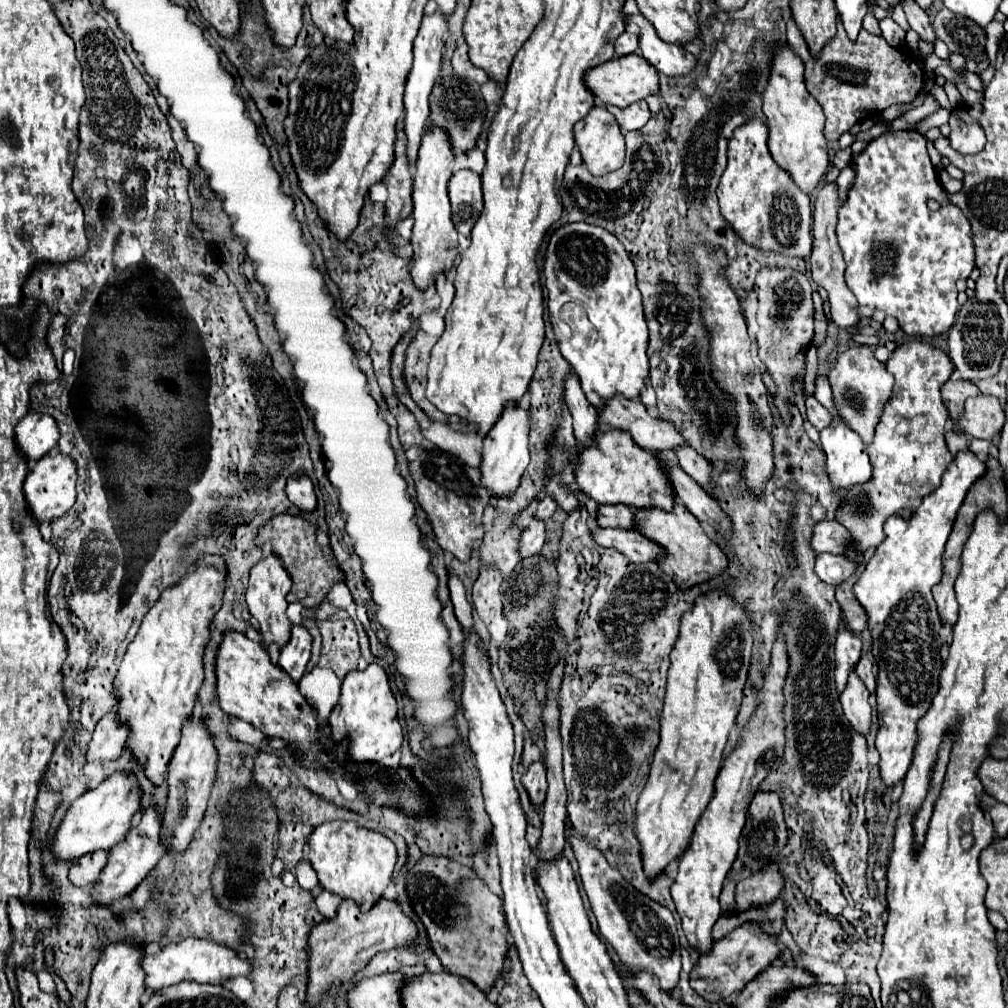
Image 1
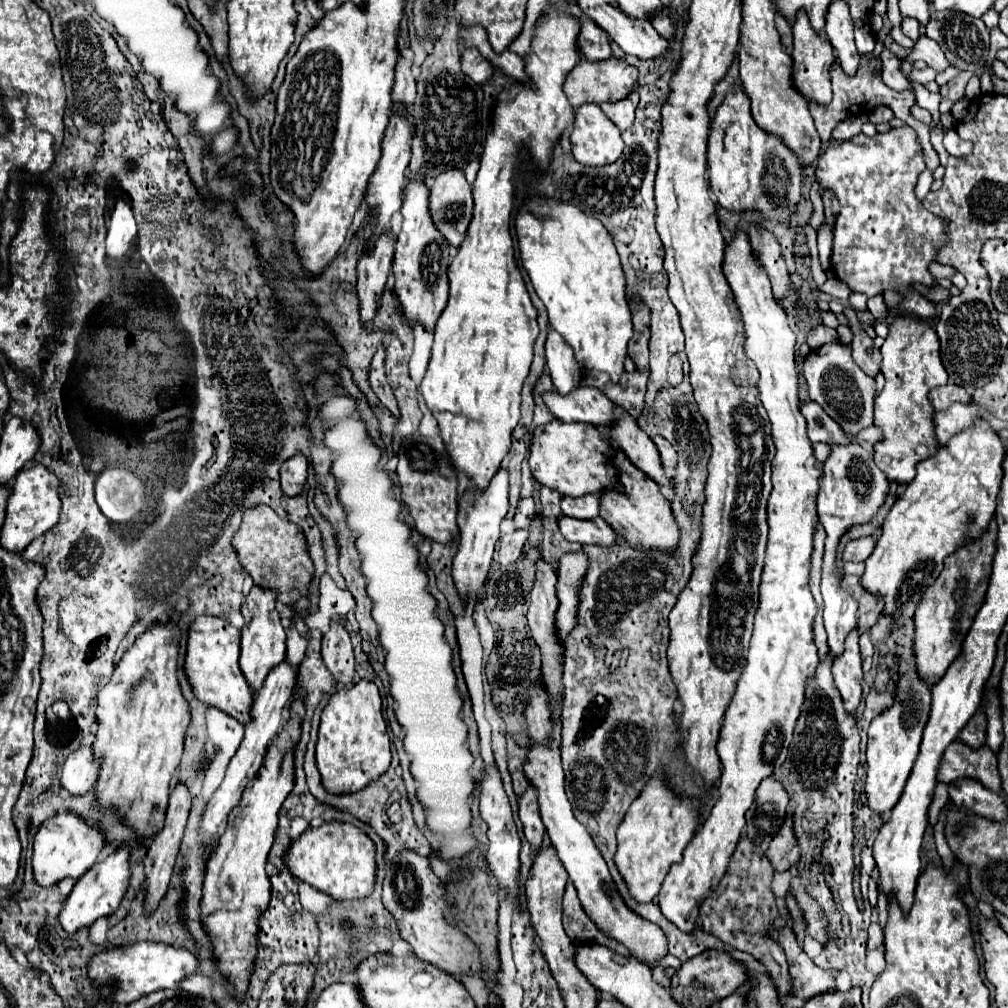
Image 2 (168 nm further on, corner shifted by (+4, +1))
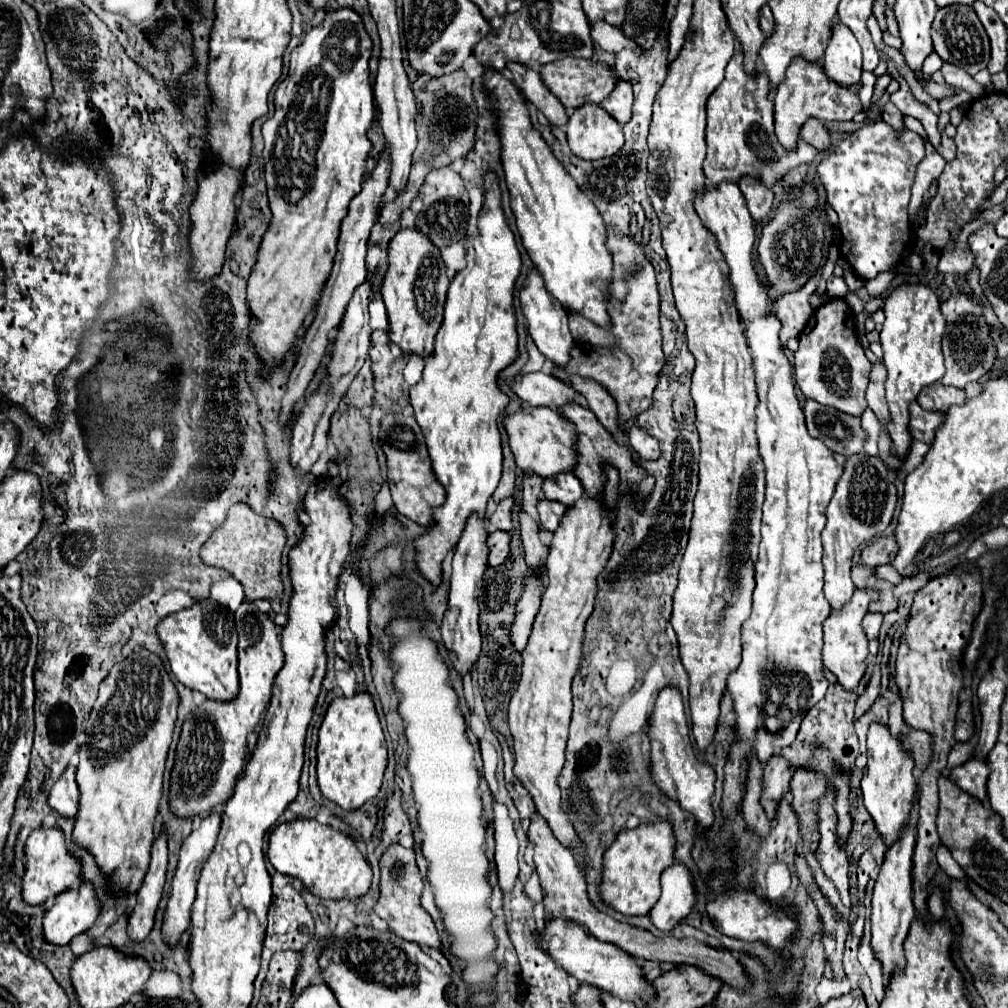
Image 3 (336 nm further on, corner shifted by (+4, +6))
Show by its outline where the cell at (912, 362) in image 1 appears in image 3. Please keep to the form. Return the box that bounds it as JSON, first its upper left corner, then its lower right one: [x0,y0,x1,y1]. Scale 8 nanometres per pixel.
[880,285,944,459]

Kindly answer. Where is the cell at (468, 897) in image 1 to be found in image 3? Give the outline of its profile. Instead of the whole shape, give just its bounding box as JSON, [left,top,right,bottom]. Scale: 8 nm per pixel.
[374,843,442,949]

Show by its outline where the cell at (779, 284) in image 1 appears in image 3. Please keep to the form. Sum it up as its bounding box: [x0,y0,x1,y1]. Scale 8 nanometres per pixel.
[738,177,774,223]

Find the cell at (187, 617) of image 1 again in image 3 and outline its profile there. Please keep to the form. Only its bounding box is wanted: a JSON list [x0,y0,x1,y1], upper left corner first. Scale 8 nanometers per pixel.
[48,649,180,893]

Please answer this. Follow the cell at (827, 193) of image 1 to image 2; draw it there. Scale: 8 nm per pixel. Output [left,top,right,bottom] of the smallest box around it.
[844,308,882,378]

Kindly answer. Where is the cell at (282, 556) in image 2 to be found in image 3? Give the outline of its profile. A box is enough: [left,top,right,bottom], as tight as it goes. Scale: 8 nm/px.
[200,503,286,601]

